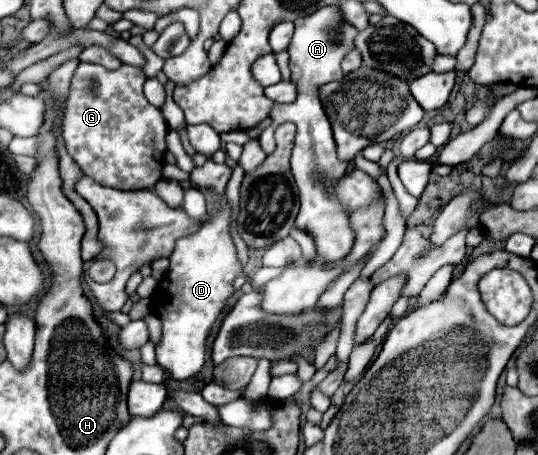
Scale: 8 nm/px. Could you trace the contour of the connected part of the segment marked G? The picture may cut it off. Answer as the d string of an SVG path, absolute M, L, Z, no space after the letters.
M80 62L70 84L70 94L66 102L66 116L64 116L64 142L68 154L80 166L84 174L94 178L102 186L118 188L118 190L146 190L154 188L158 180L162 180L162 162L166 154L166 134L168 126L160 112L160 108L152 106L144 92L142 84L146 76L140 68L134 66L120 66L118 70L106 70L98 64Z

